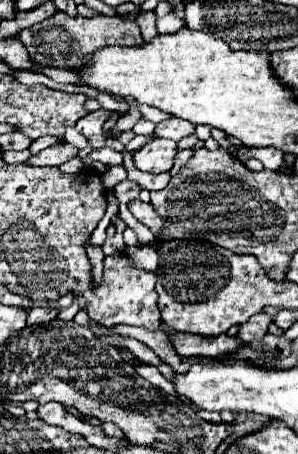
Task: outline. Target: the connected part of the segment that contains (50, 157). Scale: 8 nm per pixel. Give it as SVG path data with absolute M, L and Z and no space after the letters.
M61 142L57 146L51 146L51 148L45 148L43 152L31 156L27 160L29 166L61 166L63 162L75 158L79 154L79 150L73 146L73 144L67 144L67 142Z

